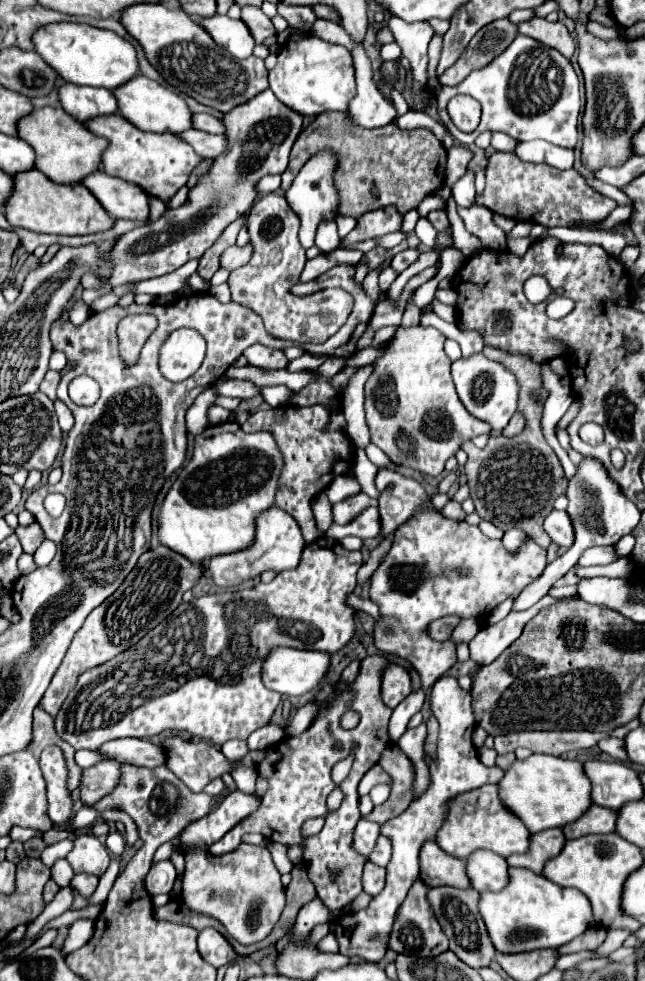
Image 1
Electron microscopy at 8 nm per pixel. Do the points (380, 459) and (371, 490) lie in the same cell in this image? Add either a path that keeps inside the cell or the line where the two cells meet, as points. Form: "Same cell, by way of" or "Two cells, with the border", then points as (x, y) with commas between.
Two cells, with the border (365, 449), (366, 456), (368, 456), (370, 462), (372, 462), (372, 464), (375, 464), (379, 469)

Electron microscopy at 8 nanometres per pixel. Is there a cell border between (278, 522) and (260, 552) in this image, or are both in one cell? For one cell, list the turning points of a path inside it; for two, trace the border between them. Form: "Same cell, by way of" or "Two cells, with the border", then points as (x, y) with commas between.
Same cell, by way of (271, 537)

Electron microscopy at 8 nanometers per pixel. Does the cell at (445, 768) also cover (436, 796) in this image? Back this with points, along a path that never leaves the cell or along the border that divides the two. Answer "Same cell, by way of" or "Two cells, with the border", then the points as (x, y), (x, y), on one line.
Same cell, by way of (439, 780)

